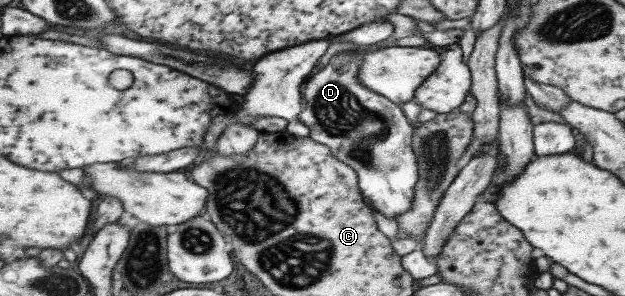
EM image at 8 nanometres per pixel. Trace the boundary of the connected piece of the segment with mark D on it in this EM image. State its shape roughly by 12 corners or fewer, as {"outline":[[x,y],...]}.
{"outline":[[355,56],[306,78],[298,118],[397,219],[418,180],[414,125]]}

